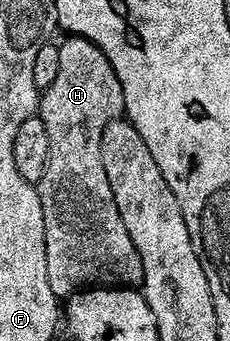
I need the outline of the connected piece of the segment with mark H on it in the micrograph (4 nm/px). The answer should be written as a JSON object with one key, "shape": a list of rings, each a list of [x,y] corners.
{"shape":[[[85,37],[67,38],[68,42],[60,45],[62,64],[58,70],[58,79],[54,87],[43,90],[38,116],[46,123],[46,131],[50,131],[50,163],[46,167],[46,175],[42,175],[38,186],[42,199],[42,211],[46,215],[46,263],[50,275],[50,287],[54,295],[61,299],[73,297],[76,293],[83,293],[85,289],[93,287],[140,287],[144,284],[144,264],[138,255],[138,247],[134,247],[134,239],[130,239],[130,231],[126,231],[126,223],[122,223],[122,215],[118,211],[118,203],[114,199],[114,191],[110,187],[110,179],[106,175],[106,167],[102,167],[102,135],[106,135],[106,127],[112,121],[119,121],[125,116],[124,88],[114,71],[110,67],[110,59],[94,43]]]}

